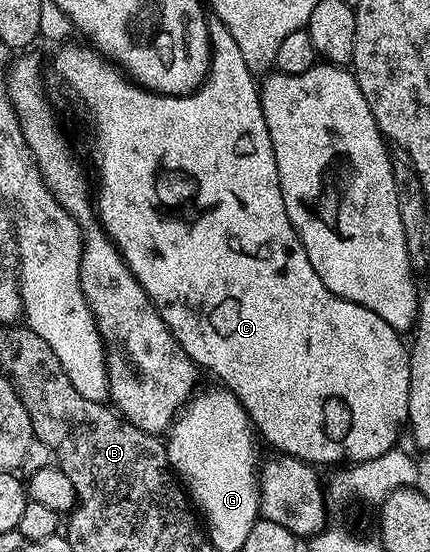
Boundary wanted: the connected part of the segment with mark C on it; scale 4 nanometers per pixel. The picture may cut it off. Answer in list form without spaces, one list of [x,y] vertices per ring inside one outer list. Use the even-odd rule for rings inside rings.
[[[215,16],[207,17],[206,27],[208,28],[208,36],[210,37],[210,70],[206,74],[206,78],[197,90],[190,94],[156,94],[149,90],[142,89],[137,82],[131,82],[125,74],[122,73],[119,67],[113,62],[102,57],[93,46],[82,44],[83,46],[70,46],[71,44],[62,44],[57,47],[58,55],[54,58],[54,74],[62,81],[62,86],[86,109],[86,114],[90,117],[90,126],[94,129],[94,166],[98,169],[98,182],[96,178],[96,217],[102,224],[102,229],[109,234],[114,245],[117,246],[122,253],[123,260],[128,264],[128,268],[132,272],[132,276],[136,276],[138,283],[144,288],[146,295],[150,297],[150,304],[157,310],[160,317],[164,320],[164,324],[168,324],[168,328],[172,332],[172,336],[177,342],[182,345],[184,352],[188,352],[188,356],[196,363],[203,371],[211,370],[216,377],[219,378],[221,385],[225,389],[231,390],[236,396],[236,400],[240,400],[240,404],[246,409],[246,414],[250,418],[251,424],[255,431],[260,435],[261,441],[267,442],[270,446],[275,446],[279,455],[290,455],[293,458],[298,458],[302,462],[309,464],[319,464],[318,462],[342,462],[338,464],[353,464],[355,462],[363,462],[364,460],[372,460],[376,456],[380,456],[384,452],[395,449],[398,438],[398,433],[403,433],[404,427],[407,425],[406,417],[408,416],[408,372],[410,371],[410,355],[408,353],[407,343],[401,342],[399,331],[393,330],[387,322],[380,320],[380,316],[376,316],[376,312],[372,312],[368,308],[364,308],[360,304],[356,304],[352,300],[344,300],[340,296],[336,296],[324,284],[324,280],[320,280],[320,276],[316,276],[316,268],[312,268],[312,260],[308,260],[308,252],[304,252],[304,244],[300,240],[300,236],[296,232],[296,228],[292,224],[292,220],[288,220],[288,212],[284,208],[284,196],[280,188],[280,176],[276,168],[276,156],[272,152],[272,140],[268,136],[268,124],[264,124],[264,112],[262,111],[262,99],[260,97],[260,86],[256,81],[256,74],[250,70],[247,61],[244,60],[243,53],[240,52],[239,45],[236,44],[235,37],[228,28],[224,26],[220,19]]]

